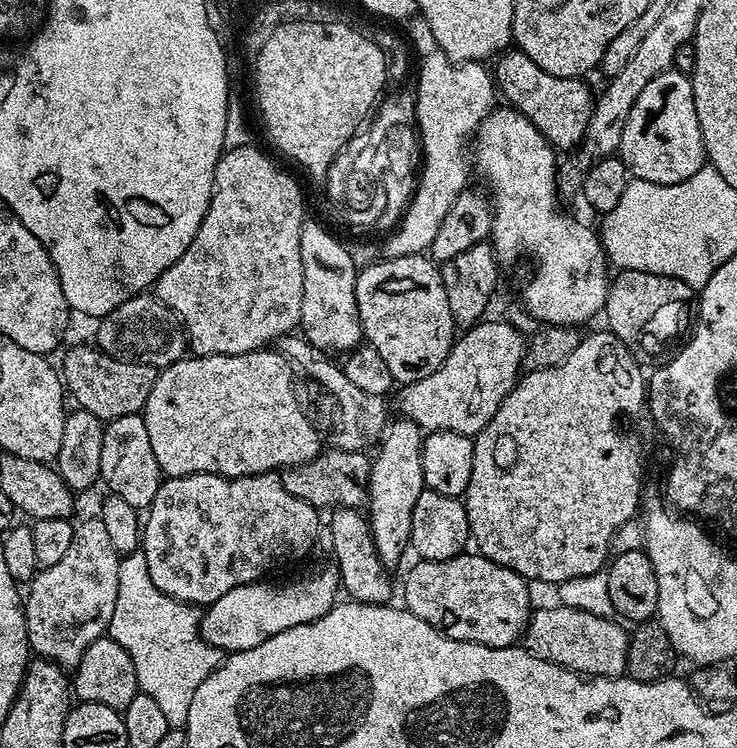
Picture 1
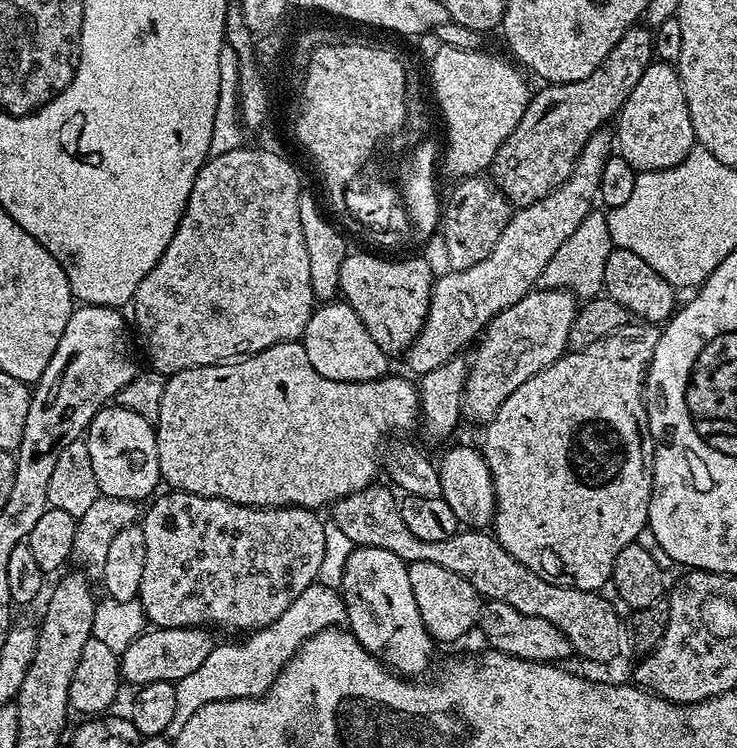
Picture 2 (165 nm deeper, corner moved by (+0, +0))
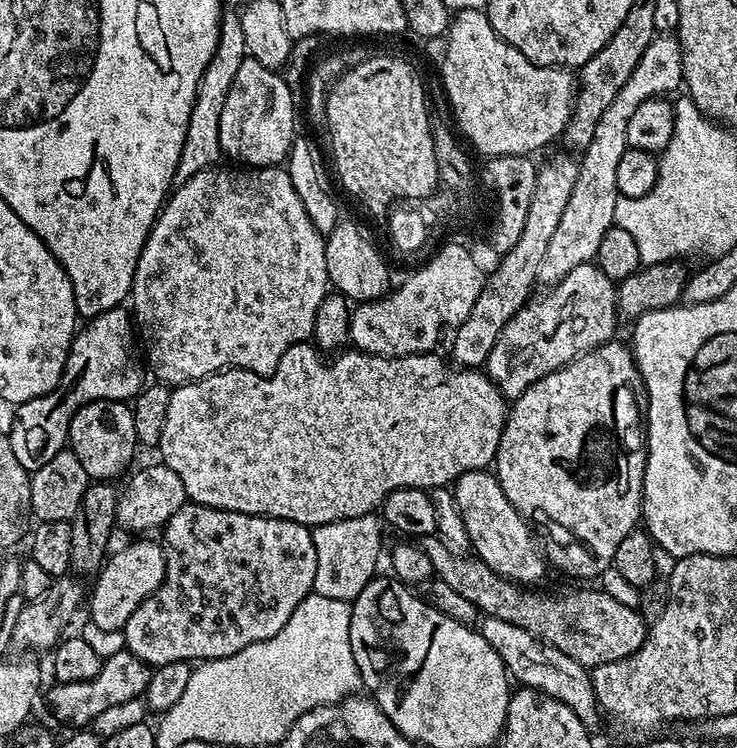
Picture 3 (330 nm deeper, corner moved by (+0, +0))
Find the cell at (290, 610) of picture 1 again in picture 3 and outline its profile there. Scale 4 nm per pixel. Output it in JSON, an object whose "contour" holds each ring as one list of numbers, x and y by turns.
{"contour":[[127,650,116,652,113,656,103,657,98,674,86,682,53,683,48,692,48,712,60,724,73,724,73,729,83,729,91,725,102,710,119,706,121,702,130,702,130,698,143,697,151,677,149,665,143,664,134,653]]}

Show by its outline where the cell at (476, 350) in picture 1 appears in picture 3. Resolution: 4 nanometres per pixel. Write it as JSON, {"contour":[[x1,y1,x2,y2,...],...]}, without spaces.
{"contour":[[589,262,582,266,574,266,566,278,547,289,545,296,537,295,529,299,522,310,506,322,502,334,498,334,498,342,494,342,494,350,490,350,486,365,486,374,496,383,498,390,506,398,515,398,526,391,531,384,546,378,554,370,564,368,571,360,576,360,582,354,594,350,598,346,607,344,617,335,616,310,617,285,595,263]]}

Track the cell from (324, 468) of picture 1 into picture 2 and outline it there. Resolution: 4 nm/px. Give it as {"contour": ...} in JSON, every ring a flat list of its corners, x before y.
{"contour":[[373,482,367,488,331,505,330,520,350,538,352,545,390,550,390,554,398,554,398,558,402,558,407,565,414,562,434,562,434,566,454,570,454,574,466,578,466,582,470,582,470,586,474,586,474,590,484,600,506,602,506,606,514,606,514,610,530,618,544,618,546,622,550,622,550,626,566,634,577,657,585,656,596,664,604,664,615,658,616,651,620,648,622,622,615,603,608,601,600,592,554,586,554,582,538,578,538,574,526,570,522,562,506,554,504,547,488,530,458,530,442,542,422,542,422,538,414,538,412,531,406,527,406,522,402,522,397,493,391,487,388,488,383,488,380,482]]}

